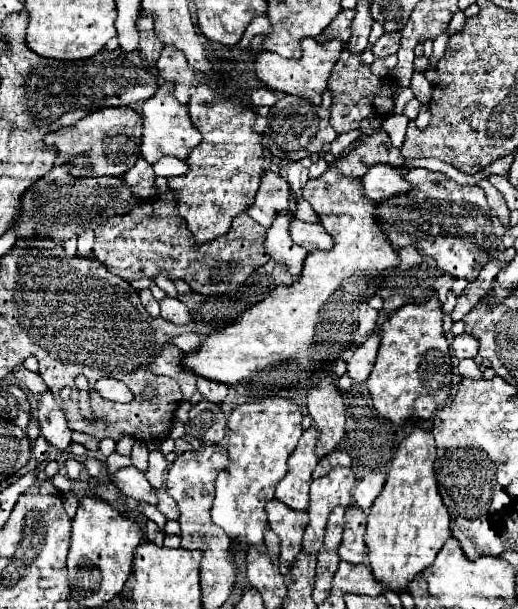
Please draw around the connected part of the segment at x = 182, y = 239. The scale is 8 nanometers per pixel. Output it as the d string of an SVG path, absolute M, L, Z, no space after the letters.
M167 191L167 195L163 199L157 201L139 201L133 209L133 213L129 215L115 215L109 217L107 223L95 231L95 247L93 247L93 255L103 261L107 265L107 269L115 275L119 275L125 281L133 281L133 279L141 279L141 277L153 277L153 275L165 275L167 279L175 281L175 279L183 279L185 283L189 283L189 287L195 293L201 295L231 295L233 291L239 289L239 277L253 273L257 267L265 265L269 261L269 253L265 251L265 233L267 229L261 227L259 223L255 223L245 211L233 219L233 225L229 229L229 233L225 233L219 239L213 239L209 243L195 243L191 241L191 233L185 227L185 221L177 215L177 203L175 203L175 195L173 191Z

